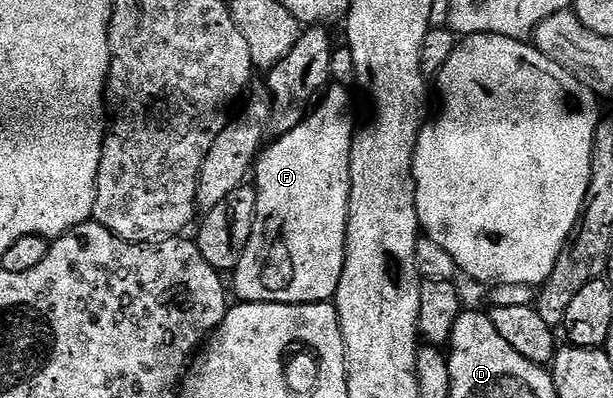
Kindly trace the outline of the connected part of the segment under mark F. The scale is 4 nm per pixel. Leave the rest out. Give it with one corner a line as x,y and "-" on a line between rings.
328,85
317,105
303,121
282,131
276,142
268,141
255,159
253,185
257,212
249,244
233,271
233,294
234,297
236,294
236,299
245,302
280,302
283,306
303,306
307,302
331,302
334,299
345,260
347,207
351,204
349,168
357,133
351,93
348,87

